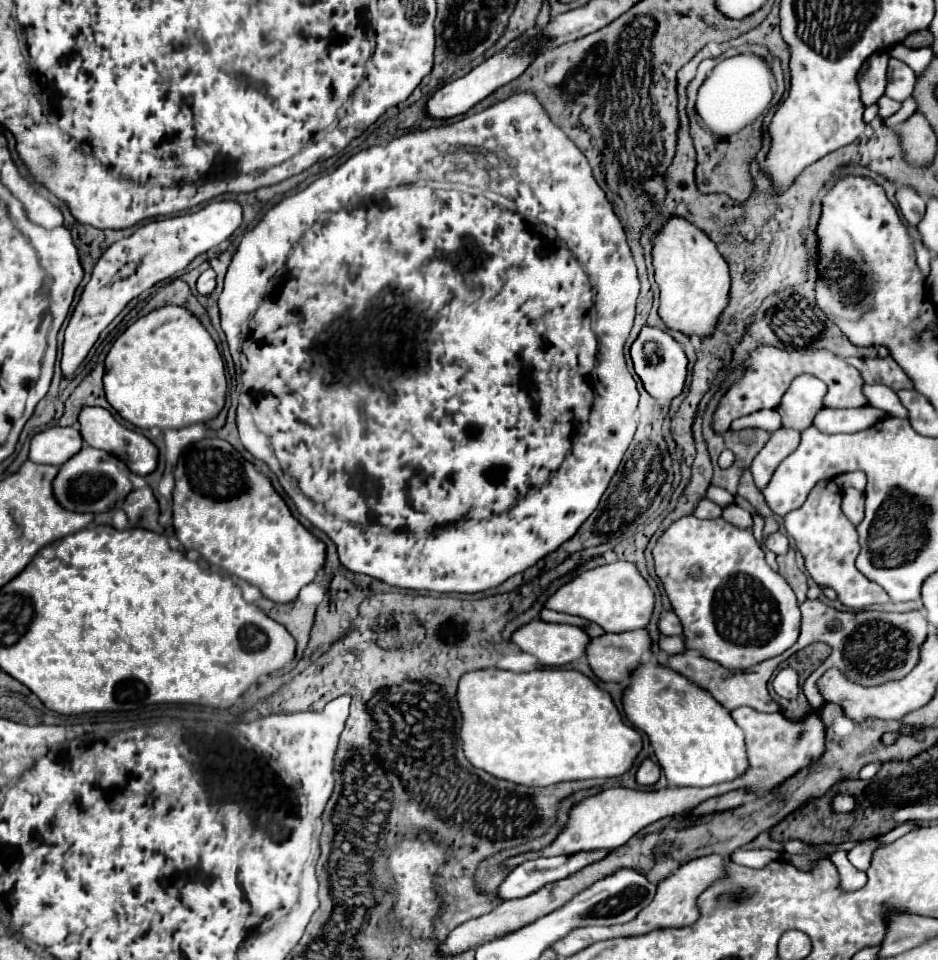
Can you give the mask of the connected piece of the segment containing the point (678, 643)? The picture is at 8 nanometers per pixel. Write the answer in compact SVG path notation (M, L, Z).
M660 637L660 647L672 657L672 655L680 655L680 651L684 651L686 649L686 645L684 645L684 641L682 639L678 639L678 637Z

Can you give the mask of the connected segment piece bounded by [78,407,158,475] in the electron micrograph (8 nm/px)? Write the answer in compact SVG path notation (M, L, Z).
M84 407L78 421L80 421L80 433L82 433L84 441L90 447L110 451L110 455L118 455L118 459L122 459L132 473L150 475L156 469L156 465L158 465L158 449L154 447L154 443L150 439L146 439L142 433L136 433L136 431L120 425L108 409Z

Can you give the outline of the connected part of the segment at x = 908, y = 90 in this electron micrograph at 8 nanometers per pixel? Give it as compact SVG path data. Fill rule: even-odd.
M890 59L886 95L894 101L906 101L914 91L914 83L916 83L914 71L906 63L898 59Z

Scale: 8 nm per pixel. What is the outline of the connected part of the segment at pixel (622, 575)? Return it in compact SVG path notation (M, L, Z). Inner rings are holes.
M616 561L610 565L590 569L578 575L576 579L572 579L570 583L562 585L546 601L546 607L598 623L608 633L622 633L630 629L648 627L654 611L654 603L656 603L656 595L648 585L648 581L640 575L638 567L630 561Z

